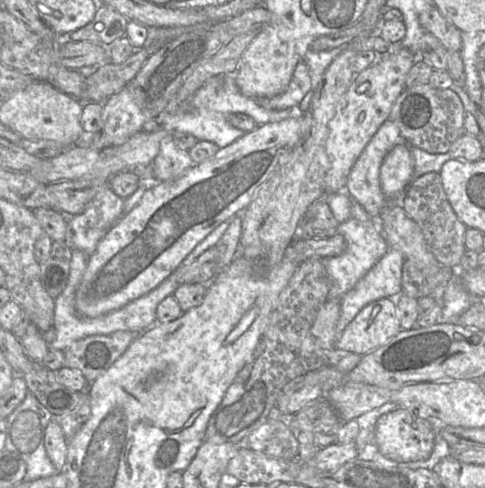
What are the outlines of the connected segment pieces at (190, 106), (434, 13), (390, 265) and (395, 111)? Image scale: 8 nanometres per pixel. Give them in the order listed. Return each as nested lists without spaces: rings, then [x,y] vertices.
[[[220,75],[210,78],[187,102],[172,99],[165,111],[157,117],[158,123],[171,133],[189,133],[198,141],[209,141],[219,149],[233,143],[245,133],[232,126],[228,116],[232,113],[243,113],[251,117],[257,125],[279,122],[291,117],[295,110],[269,110],[259,106],[255,99],[243,95],[237,87],[233,75]]]
[[[435,5],[419,15],[419,23],[424,31],[431,33],[441,42],[447,52],[460,52],[461,31],[448,21]]]
[[[395,249],[387,253],[346,292],[340,301],[340,316],[336,325],[338,336],[369,303],[381,299],[394,299],[402,292],[402,266],[405,257]]]
[[[427,83],[405,88],[393,104],[389,119],[397,125],[406,142],[431,154],[445,154],[449,152],[452,143],[465,134],[464,111],[463,104],[454,91],[450,88],[434,88]]]

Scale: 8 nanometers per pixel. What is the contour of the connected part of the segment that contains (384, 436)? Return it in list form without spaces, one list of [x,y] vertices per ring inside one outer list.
[[[399,408],[378,418],[375,441],[379,452],[393,461],[425,460],[434,448],[435,430],[428,420]]]

